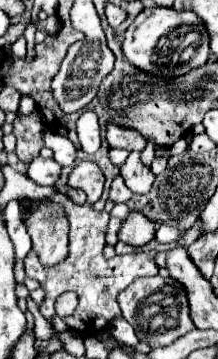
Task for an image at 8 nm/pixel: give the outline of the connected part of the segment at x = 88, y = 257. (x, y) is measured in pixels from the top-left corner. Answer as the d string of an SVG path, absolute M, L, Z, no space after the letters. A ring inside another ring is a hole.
M52 194L50 200L64 204L68 220L70 220L70 256L62 262L56 264L52 268L44 268L38 260L38 256L34 252L30 252L24 258L24 268L26 268L26 276L28 278L36 278L42 288L46 290L46 298L40 306L40 312L44 318L52 318L54 316L54 300L56 296L60 296L66 290L74 290L80 298L78 308L74 310L72 316L64 318L64 322L68 324L70 330L76 330L78 334L86 336L86 334L98 334L104 328L110 326L110 322L114 318L118 318L120 306L118 306L118 294L130 286L136 278L140 276L154 276L158 274L158 264L154 262L156 252L142 252L142 254L124 254L124 256L114 256L114 258L104 258L102 248L104 248L104 232L106 232L106 224L108 224L108 212L106 210L96 210L92 202L84 202L84 204L76 204L68 194Z

